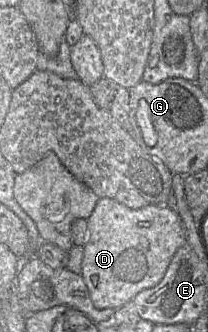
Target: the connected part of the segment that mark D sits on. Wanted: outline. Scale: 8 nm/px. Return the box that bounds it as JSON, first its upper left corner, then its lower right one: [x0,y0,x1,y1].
[81,198,186,309]

